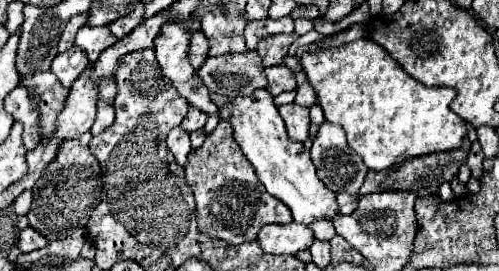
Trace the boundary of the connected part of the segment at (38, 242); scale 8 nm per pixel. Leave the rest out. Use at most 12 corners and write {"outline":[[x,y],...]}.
{"outline":[[33,227],[19,233],[21,253],[47,247],[47,239]]}

